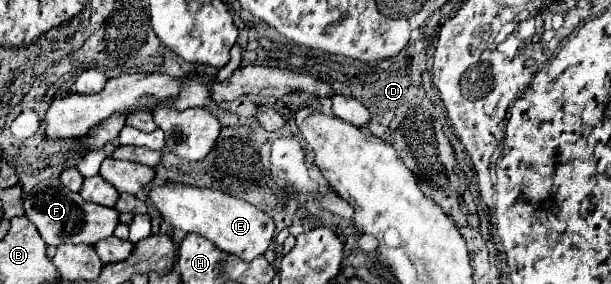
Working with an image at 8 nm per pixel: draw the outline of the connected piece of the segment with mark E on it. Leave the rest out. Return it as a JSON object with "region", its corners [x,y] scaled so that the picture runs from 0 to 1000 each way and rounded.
{"region":[[[275,644],[249,665],[245,715],[262,743],[265,771],[278,785],[285,806],[298,820],[321,820],[334,842],[344,842],[363,884],[383,891],[399,919],[412,919],[432,898],[448,842],[452,792],[442,757],[396,701],[357,687],[357,673],[350,665],[321,665]]]}

